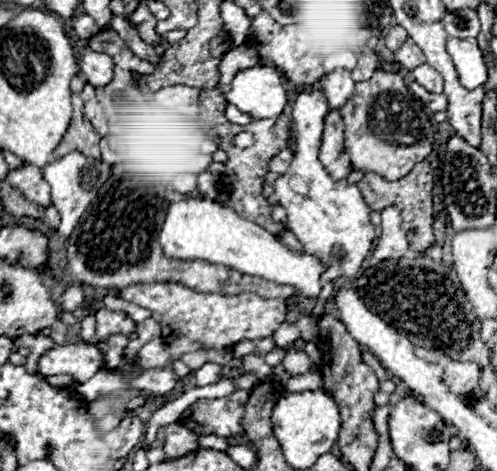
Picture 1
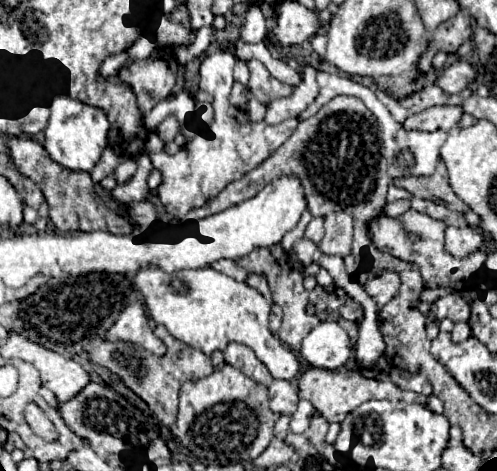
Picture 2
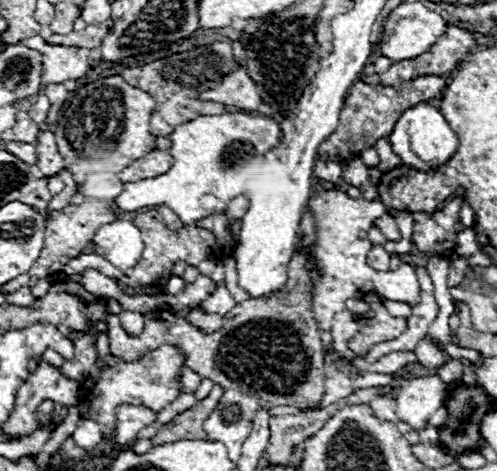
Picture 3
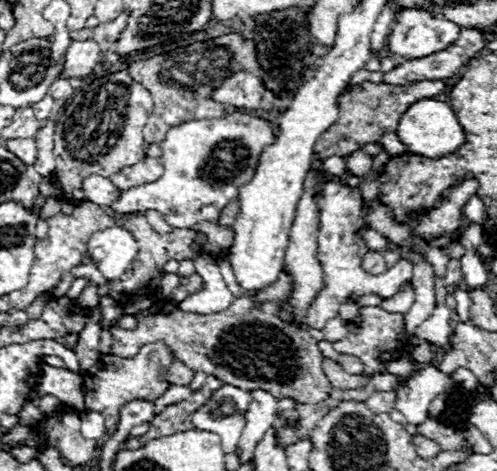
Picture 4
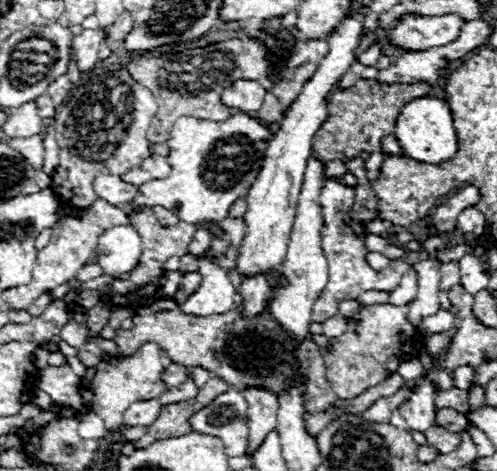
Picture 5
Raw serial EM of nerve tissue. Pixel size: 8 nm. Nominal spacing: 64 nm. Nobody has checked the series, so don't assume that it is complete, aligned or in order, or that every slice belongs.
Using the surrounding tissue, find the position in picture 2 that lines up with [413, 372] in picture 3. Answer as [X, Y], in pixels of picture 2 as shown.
[278, 34]

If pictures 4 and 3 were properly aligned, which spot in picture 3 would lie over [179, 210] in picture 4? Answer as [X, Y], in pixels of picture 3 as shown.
[191, 202]

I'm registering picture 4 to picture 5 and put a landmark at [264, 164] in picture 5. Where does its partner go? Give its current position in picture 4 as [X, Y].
[261, 168]

